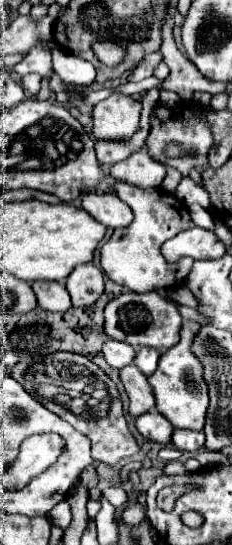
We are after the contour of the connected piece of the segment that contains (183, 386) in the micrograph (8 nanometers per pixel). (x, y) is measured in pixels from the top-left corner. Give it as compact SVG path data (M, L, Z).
M182 322L180 330L180 342L172 346L170 350L164 350L160 356L160 364L156 372L148 378L154 396L156 396L156 408L162 416L166 416L174 428L190 428L190 430L202 430L206 422L206 410L208 410L208 384L204 380L204 368L198 356L192 352L192 342L198 336L198 324L196 322Z

